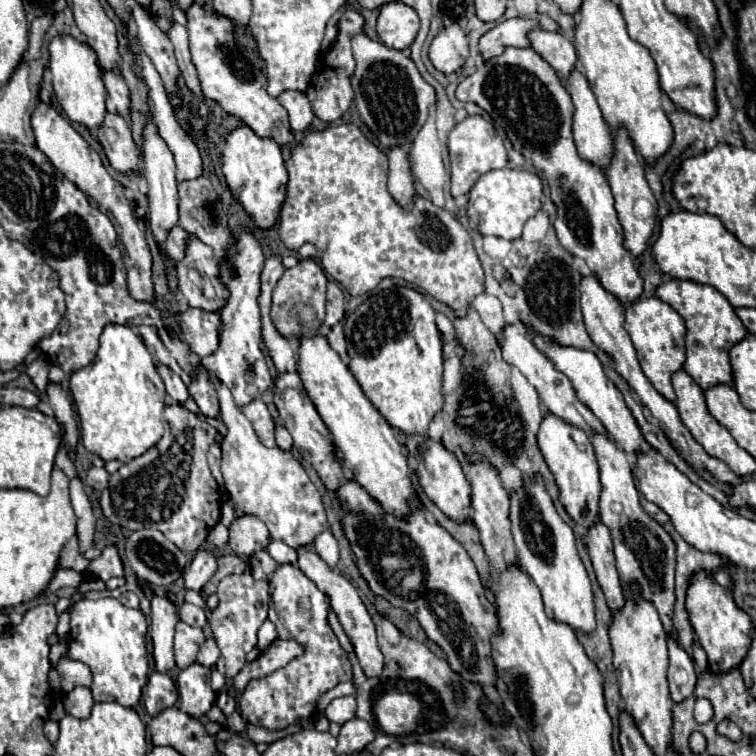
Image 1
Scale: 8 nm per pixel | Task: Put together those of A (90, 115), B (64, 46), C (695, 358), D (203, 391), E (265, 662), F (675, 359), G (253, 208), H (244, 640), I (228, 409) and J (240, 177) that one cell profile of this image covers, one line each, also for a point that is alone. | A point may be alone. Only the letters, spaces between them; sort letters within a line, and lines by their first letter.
A B
C
D
E
F
G J
H
I

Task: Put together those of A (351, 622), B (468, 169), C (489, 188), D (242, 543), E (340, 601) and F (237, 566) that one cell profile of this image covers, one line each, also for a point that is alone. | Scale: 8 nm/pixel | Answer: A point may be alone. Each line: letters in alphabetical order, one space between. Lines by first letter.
A E
B
C
D
F

